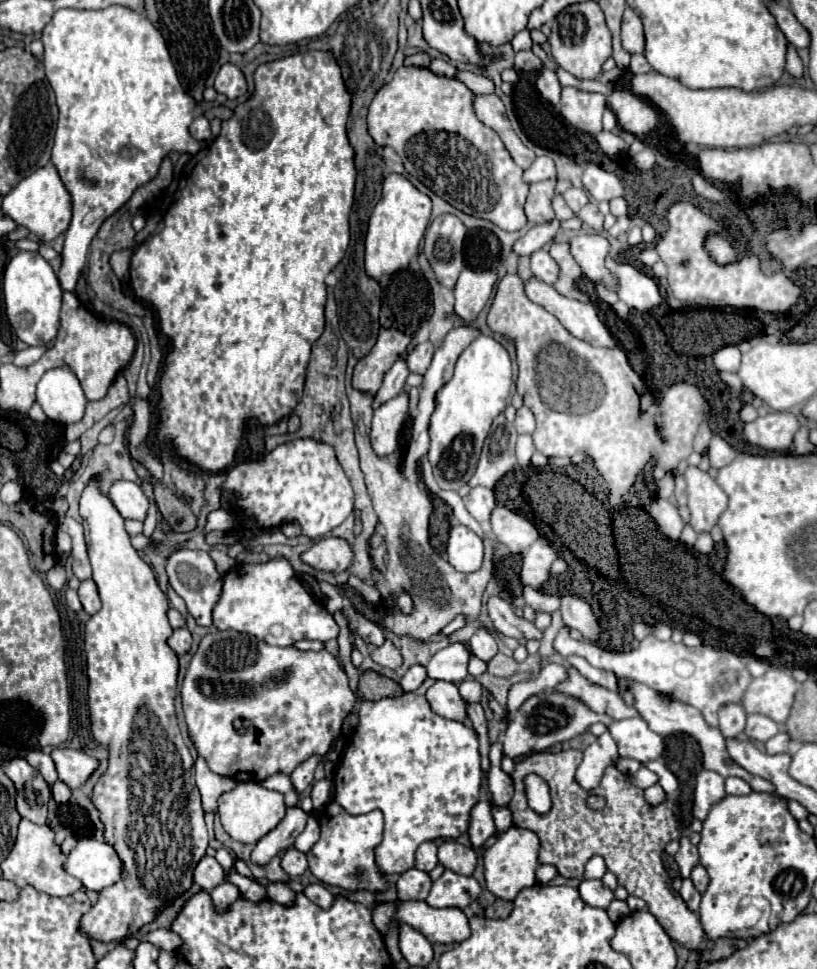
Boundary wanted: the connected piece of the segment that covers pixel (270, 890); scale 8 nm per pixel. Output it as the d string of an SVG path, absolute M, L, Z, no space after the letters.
M269 882L267 886L267 896L283 906L289 906L293 904L295 900L295 892L287 886L287 882Z

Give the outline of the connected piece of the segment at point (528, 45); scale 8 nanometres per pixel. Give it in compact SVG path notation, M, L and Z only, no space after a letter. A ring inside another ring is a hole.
M522 30L511 41L512 47L515 52L520 50L531 50L533 42L531 40L530 31Z

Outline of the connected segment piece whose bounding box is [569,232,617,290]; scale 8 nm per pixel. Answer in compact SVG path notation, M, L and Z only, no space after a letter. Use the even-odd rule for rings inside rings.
M579 232L569 240L569 252L591 282L601 282L607 288L617 290L615 278L605 268L605 258L611 252L611 244L603 234Z

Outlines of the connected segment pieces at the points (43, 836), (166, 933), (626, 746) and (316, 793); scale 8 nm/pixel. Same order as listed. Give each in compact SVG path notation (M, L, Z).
M21 818L17 840L9 856L1 864L1 870L3 870L3 878L15 882L19 888L33 886L39 892L45 892L49 896L69 896L81 890L83 884L65 872L65 860L67 860L67 854L55 842L55 832L49 826L39 826Z
M157 929L144 934L141 937L141 941L149 941L165 951L174 951L183 943L177 934L167 929Z
M641 718L615 720L609 726L613 740L617 742L621 758L633 758L639 762L657 760L663 754L663 738L655 734Z
M319 780L319 782L315 782L315 786L313 786L313 790L311 790L311 798L313 798L313 806L315 806L315 810L319 810L319 808L323 808L325 804L329 804L331 800L333 800L333 784L331 784L331 780Z

